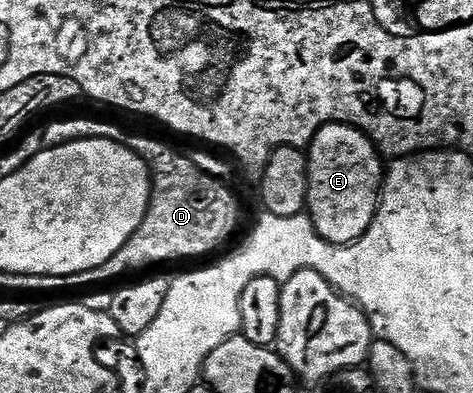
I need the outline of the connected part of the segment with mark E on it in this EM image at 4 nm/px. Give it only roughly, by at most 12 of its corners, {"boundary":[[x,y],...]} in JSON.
{"boundary":[[347,123],[308,148],[306,211],[356,242],[382,201],[384,159]]}

